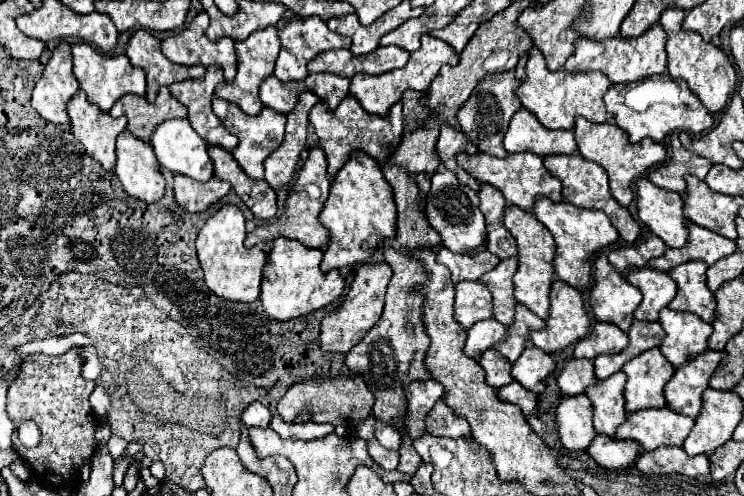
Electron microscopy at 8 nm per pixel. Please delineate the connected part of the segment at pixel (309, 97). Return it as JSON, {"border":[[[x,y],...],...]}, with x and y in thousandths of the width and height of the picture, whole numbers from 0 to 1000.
{"border":[[[409,185],[398,206],[398,218],[387,226],[384,270],[379,290],[355,323],[355,359],[366,379],[376,379],[390,367],[403,306],[409,302],[414,226],[427,206],[427,194],[419,185]]]}

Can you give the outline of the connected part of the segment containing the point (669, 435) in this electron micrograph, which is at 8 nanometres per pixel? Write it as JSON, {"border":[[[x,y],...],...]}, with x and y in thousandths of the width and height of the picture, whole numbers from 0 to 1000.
{"border":[[[866,823],[863,831],[847,831],[828,867],[828,883],[855,887],[866,907],[884,899],[917,899],[927,875],[933,847],[903,831],[901,823]]]}

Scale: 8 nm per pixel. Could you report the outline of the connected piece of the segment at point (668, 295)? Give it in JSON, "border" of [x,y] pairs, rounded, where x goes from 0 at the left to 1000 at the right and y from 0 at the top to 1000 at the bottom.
{"border":[[[847,540],[839,560],[866,597],[852,625],[852,641],[858,645],[884,645],[884,629],[898,617],[909,597],[909,569],[895,548],[887,548],[882,540]]]}

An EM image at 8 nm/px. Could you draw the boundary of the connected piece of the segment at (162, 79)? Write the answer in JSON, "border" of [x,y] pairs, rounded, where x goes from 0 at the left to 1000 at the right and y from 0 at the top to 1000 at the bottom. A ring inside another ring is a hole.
{"border":[[[183,60],[169,93],[169,113],[180,133],[196,145],[196,202],[204,206],[215,173],[228,173],[231,165],[274,157],[274,133],[245,133],[231,129],[215,101],[215,81],[196,60]]]}

